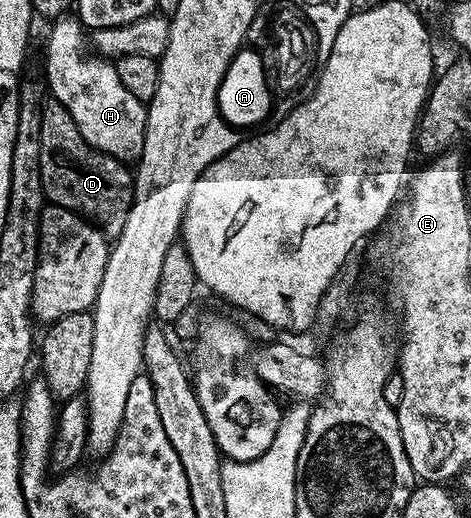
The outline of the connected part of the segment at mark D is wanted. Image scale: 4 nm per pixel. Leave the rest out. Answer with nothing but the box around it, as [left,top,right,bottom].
[41,99,133,239]

